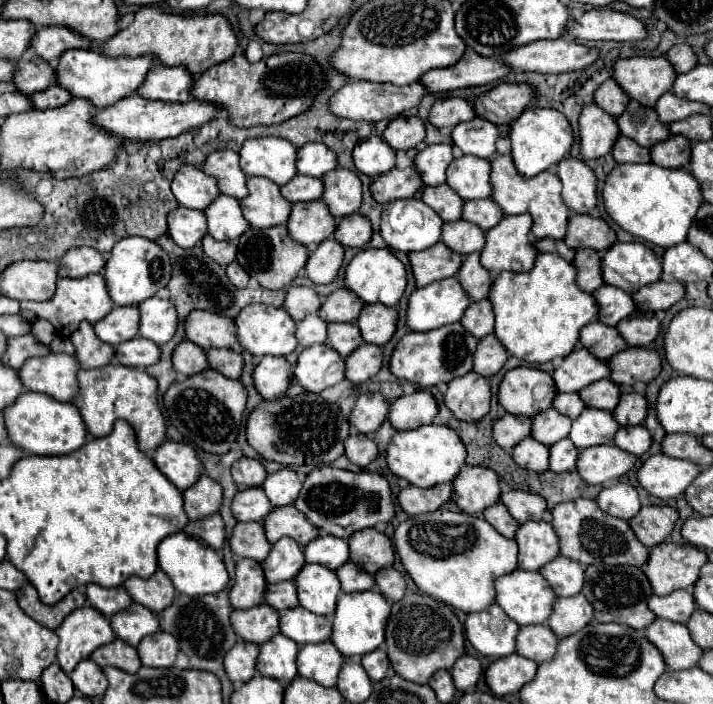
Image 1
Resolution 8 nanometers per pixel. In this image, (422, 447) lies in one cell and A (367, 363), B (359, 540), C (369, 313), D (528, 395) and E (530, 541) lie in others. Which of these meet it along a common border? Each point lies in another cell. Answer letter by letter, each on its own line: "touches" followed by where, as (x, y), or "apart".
A: apart
B: apart
C: apart
D: apart
E: apart

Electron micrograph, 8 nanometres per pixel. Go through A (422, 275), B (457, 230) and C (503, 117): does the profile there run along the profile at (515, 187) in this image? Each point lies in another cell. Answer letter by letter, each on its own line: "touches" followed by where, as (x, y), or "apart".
A: apart
B: apart
C: apart

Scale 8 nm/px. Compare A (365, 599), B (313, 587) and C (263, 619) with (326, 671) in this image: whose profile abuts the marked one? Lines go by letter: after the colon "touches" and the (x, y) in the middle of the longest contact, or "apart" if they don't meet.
A: touches (336, 650)
B: apart
C: apart

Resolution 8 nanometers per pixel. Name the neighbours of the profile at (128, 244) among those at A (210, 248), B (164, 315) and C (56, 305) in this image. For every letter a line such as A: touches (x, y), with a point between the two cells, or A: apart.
A: apart
B: touches (146, 299)
C: touches (107, 289)

